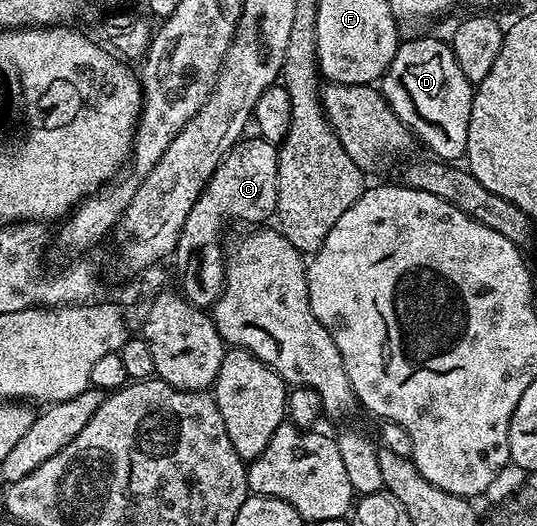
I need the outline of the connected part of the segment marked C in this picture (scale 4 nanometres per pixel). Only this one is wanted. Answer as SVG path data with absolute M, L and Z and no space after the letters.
M248 135L218 163L214 175L202 195L190 207L182 235L178 235L174 262L180 276L179 292L192 305L207 310L215 305L224 290L226 249L220 246L220 232L227 221L245 221L256 227L276 212L278 199L278 159L280 151L258 135Z

